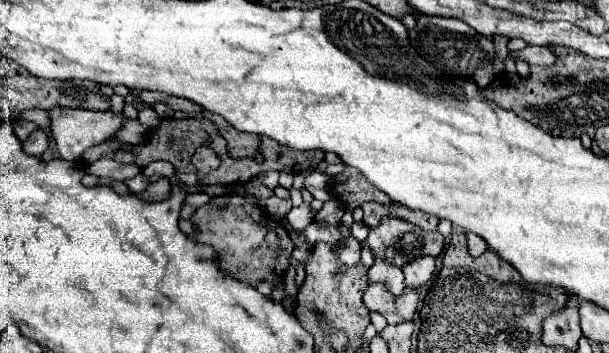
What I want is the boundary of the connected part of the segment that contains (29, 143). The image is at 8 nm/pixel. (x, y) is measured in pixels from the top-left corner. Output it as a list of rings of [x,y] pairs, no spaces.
[[[41,128],[35,130],[35,132],[31,132],[27,136],[27,140],[23,142],[23,150],[27,154],[31,154],[31,156],[37,156],[37,158],[47,150],[47,146],[49,146],[49,136]]]

